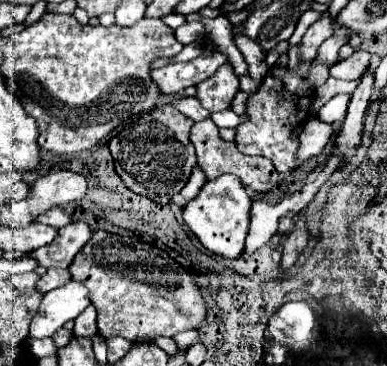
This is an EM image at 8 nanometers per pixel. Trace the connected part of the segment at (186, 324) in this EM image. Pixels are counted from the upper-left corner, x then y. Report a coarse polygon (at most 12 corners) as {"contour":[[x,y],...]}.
{"contour":[[95,231],[69,273],[103,337],[173,337],[207,319],[193,275]]}

